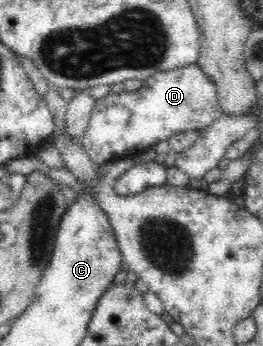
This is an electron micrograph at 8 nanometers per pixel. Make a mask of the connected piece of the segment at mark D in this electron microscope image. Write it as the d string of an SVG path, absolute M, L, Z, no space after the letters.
M197 63L156 72L142 80L139 90L110 92L96 100L93 108L81 145L96 165L150 149L177 132L201 131L222 115L216 86Z

